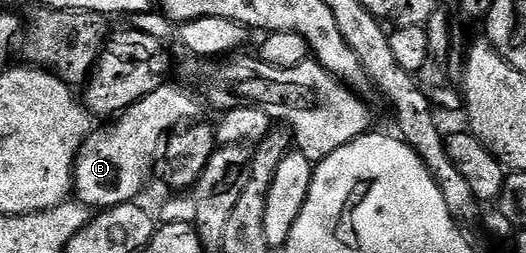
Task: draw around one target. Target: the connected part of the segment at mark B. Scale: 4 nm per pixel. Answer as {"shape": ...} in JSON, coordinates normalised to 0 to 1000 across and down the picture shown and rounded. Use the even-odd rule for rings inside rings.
{"shape":[[[331,324],[314,328],[291,356],[291,372],[276,372],[268,403],[245,419],[240,443],[211,482],[221,490],[205,506],[183,502],[143,613],[139,743],[150,802],[175,830],[194,830],[257,798],[289,708],[287,660],[293,648],[297,660],[298,621],[321,530],[357,482],[380,470],[382,379],[376,360],[371,364],[338,348]]]}

